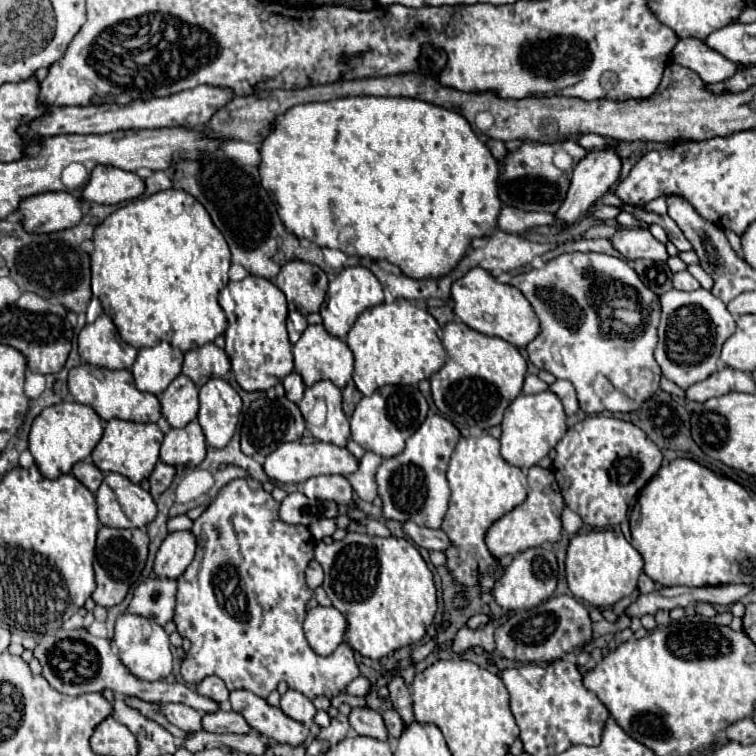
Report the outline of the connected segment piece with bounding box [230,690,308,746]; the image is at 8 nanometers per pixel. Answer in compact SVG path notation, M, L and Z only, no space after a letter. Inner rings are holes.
M232 690L230 704L232 710L250 724L250 728L258 730L272 742L302 746L308 738L308 728L304 724L288 718L280 708L272 708L264 698L250 690Z

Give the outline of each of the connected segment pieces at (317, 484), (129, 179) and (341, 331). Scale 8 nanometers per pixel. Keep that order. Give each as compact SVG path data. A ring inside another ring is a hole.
M316 476L302 484L302 492L306 496L316 496L320 500L330 500L336 504L350 506L354 502L350 482L344 476Z
M96 166L90 182L82 190L82 198L98 204L120 204L142 196L144 190L144 178L140 178L136 172L126 172L112 166Z
M350 266L344 268L328 286L328 298L324 300L324 306L320 308L320 316L324 320L324 328L328 334L344 340L348 330L354 326L356 318L372 306L378 306L384 302L384 294L382 294L382 284L378 282L378 278L364 266Z

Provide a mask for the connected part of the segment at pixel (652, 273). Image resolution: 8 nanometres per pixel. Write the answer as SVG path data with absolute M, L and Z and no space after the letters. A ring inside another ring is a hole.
M634 260L630 264L636 274L640 276L640 280L654 290L658 296L666 294L672 288L672 270L668 268L666 262L656 262L656 260Z

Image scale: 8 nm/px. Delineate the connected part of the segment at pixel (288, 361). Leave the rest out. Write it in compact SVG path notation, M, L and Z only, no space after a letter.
M246 276L240 282L230 282L220 292L218 303L228 321L224 349L240 388L246 392L258 392L282 382L294 370L292 344L288 342L286 332L288 308L284 292L266 278Z

